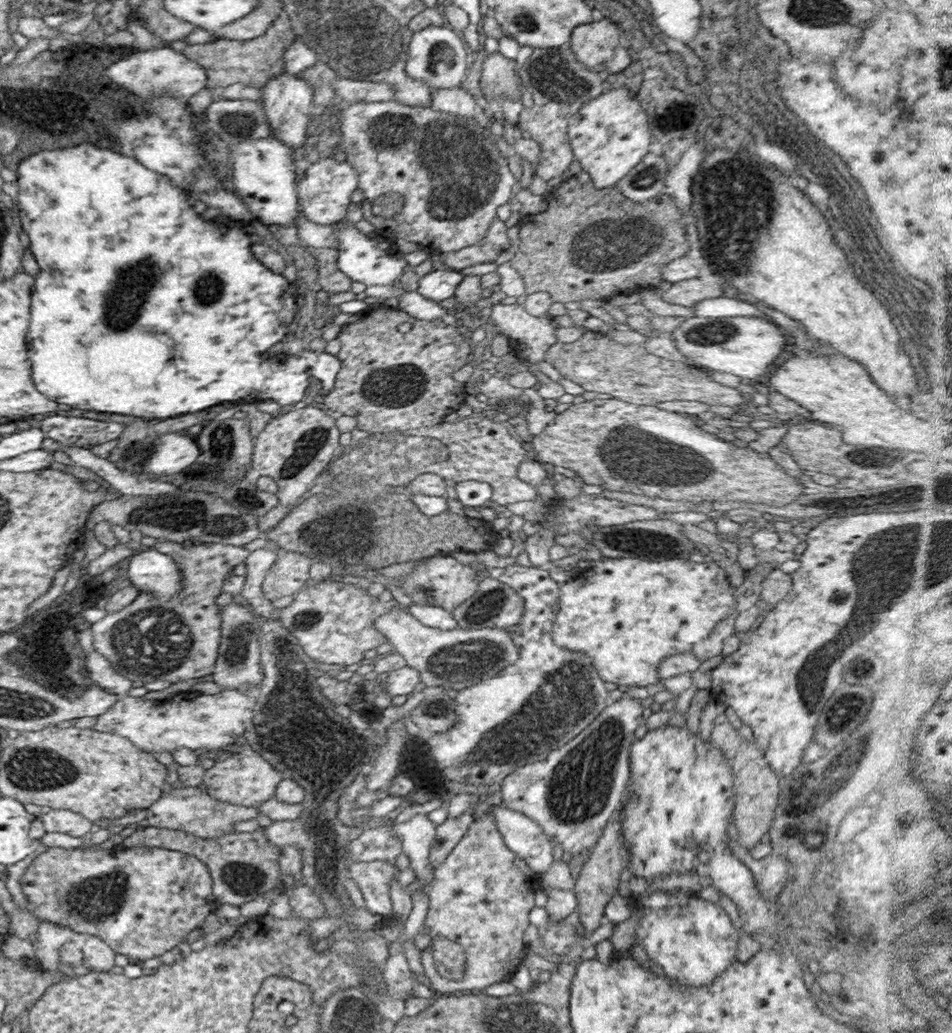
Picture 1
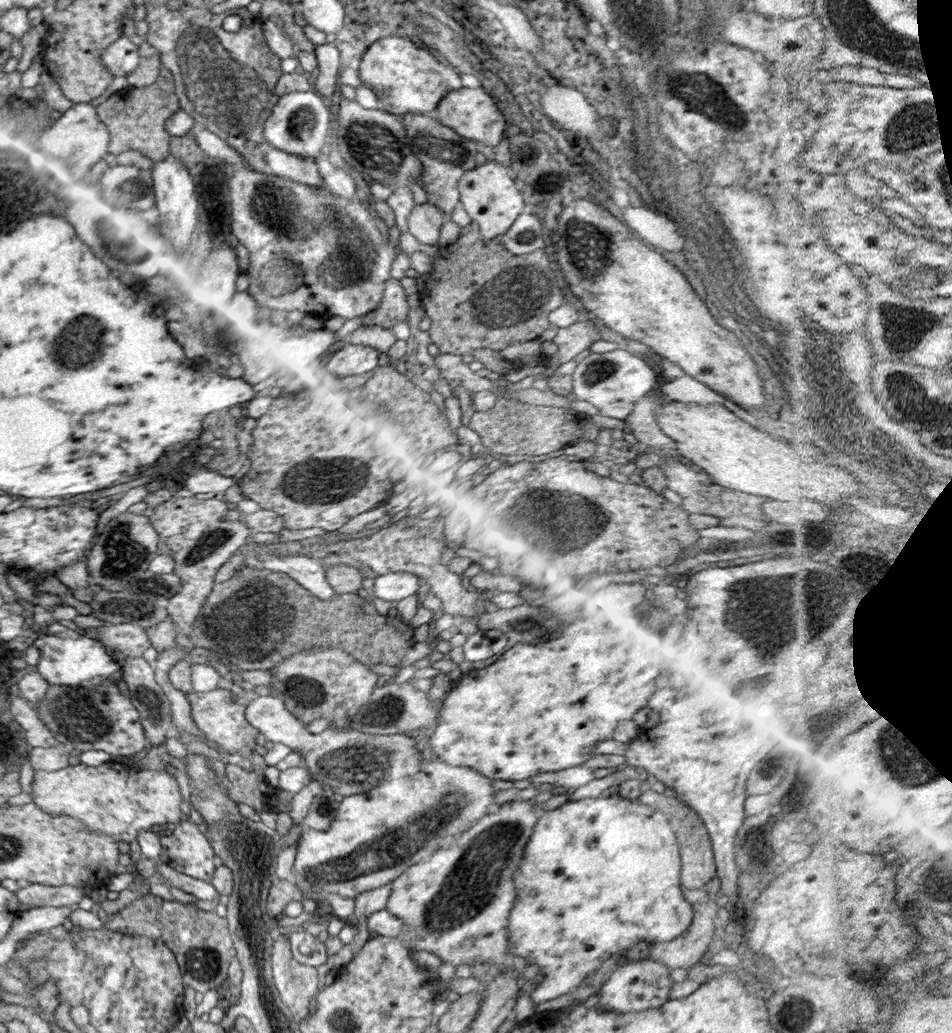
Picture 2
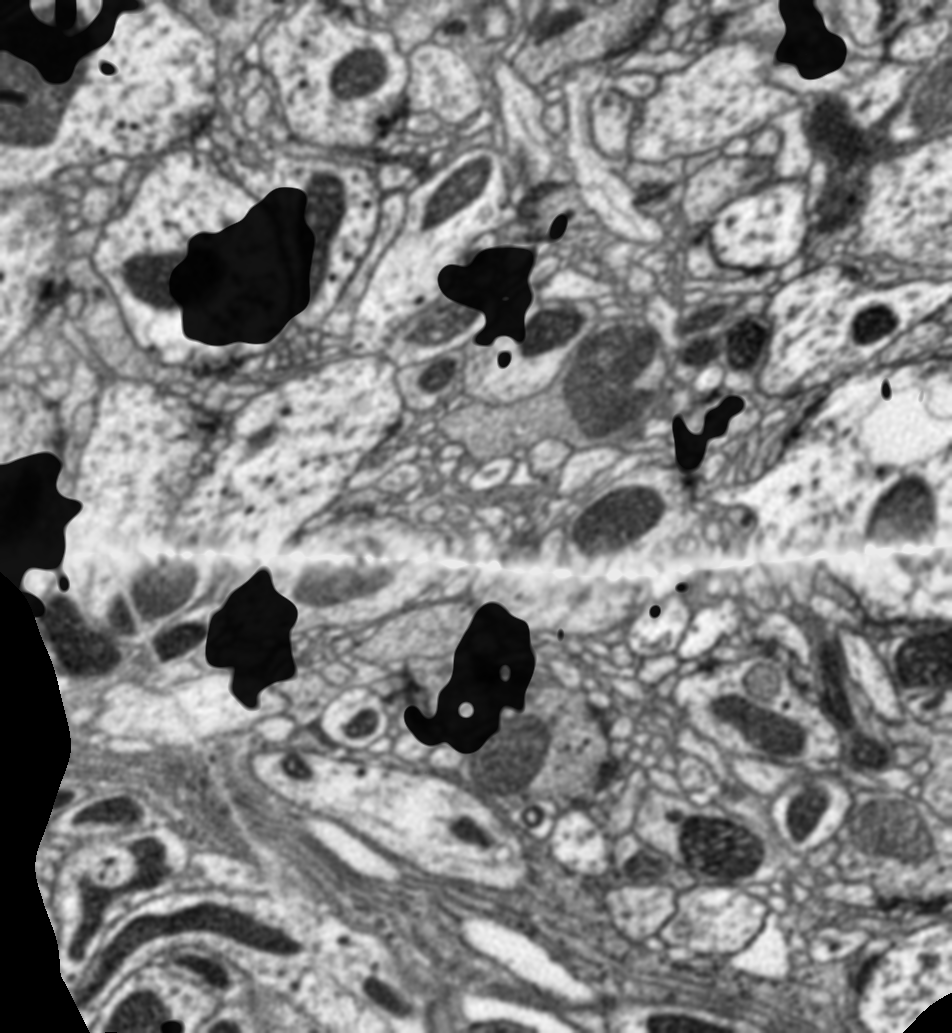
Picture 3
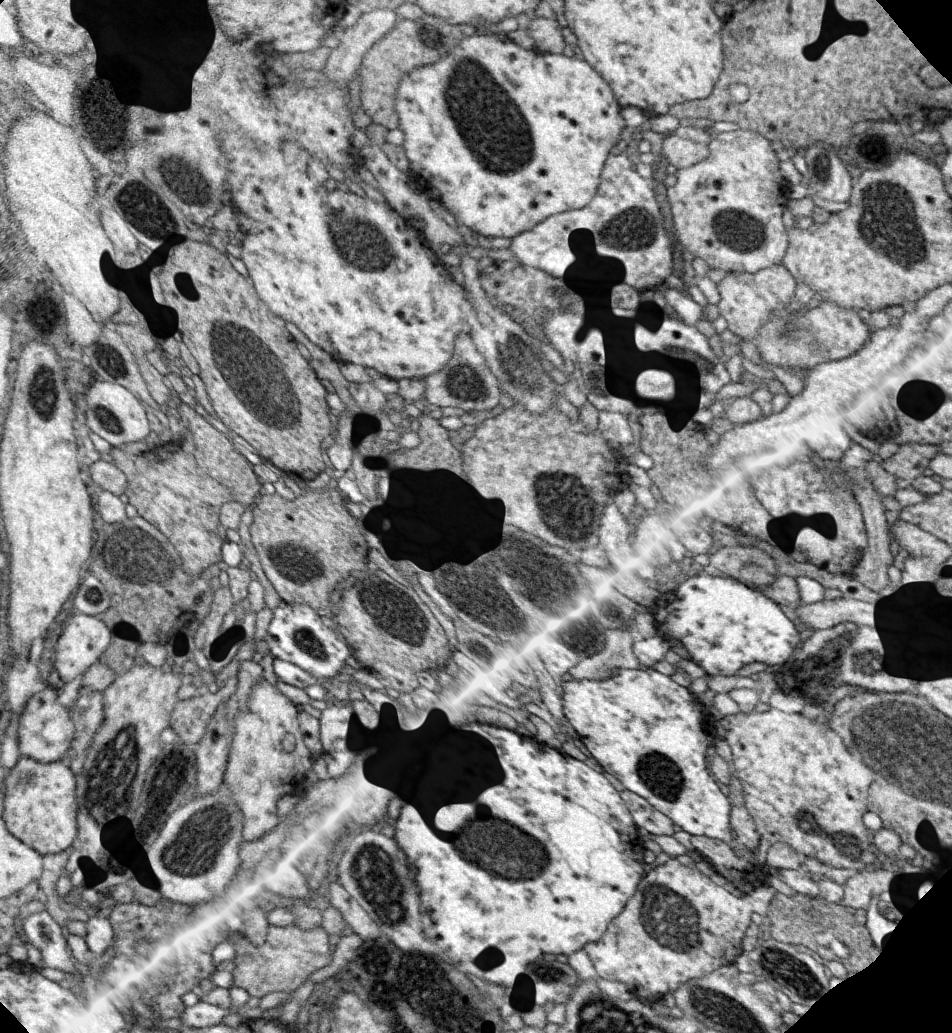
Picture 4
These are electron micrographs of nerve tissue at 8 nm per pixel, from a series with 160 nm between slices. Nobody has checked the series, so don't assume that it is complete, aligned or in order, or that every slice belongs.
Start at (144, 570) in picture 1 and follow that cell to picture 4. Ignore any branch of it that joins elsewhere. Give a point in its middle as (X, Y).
(730, 626)

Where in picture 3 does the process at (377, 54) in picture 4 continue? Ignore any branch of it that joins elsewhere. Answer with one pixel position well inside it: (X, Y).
(101, 322)

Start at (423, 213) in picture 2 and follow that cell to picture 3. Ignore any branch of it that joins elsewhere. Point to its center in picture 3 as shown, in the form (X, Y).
(621, 816)

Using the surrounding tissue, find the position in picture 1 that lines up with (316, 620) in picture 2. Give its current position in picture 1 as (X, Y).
(415, 522)

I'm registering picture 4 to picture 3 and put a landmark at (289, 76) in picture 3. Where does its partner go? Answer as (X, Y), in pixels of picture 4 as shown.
(713, 177)

